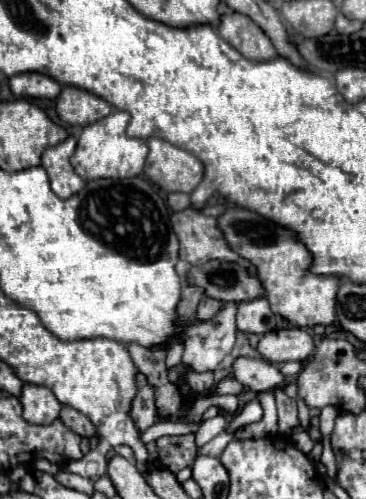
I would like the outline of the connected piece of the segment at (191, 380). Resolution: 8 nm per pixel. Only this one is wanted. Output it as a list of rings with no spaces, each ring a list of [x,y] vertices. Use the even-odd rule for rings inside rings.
[[[210,371],[208,373],[186,373],[186,381],[194,393],[206,395],[214,385],[214,375]]]

